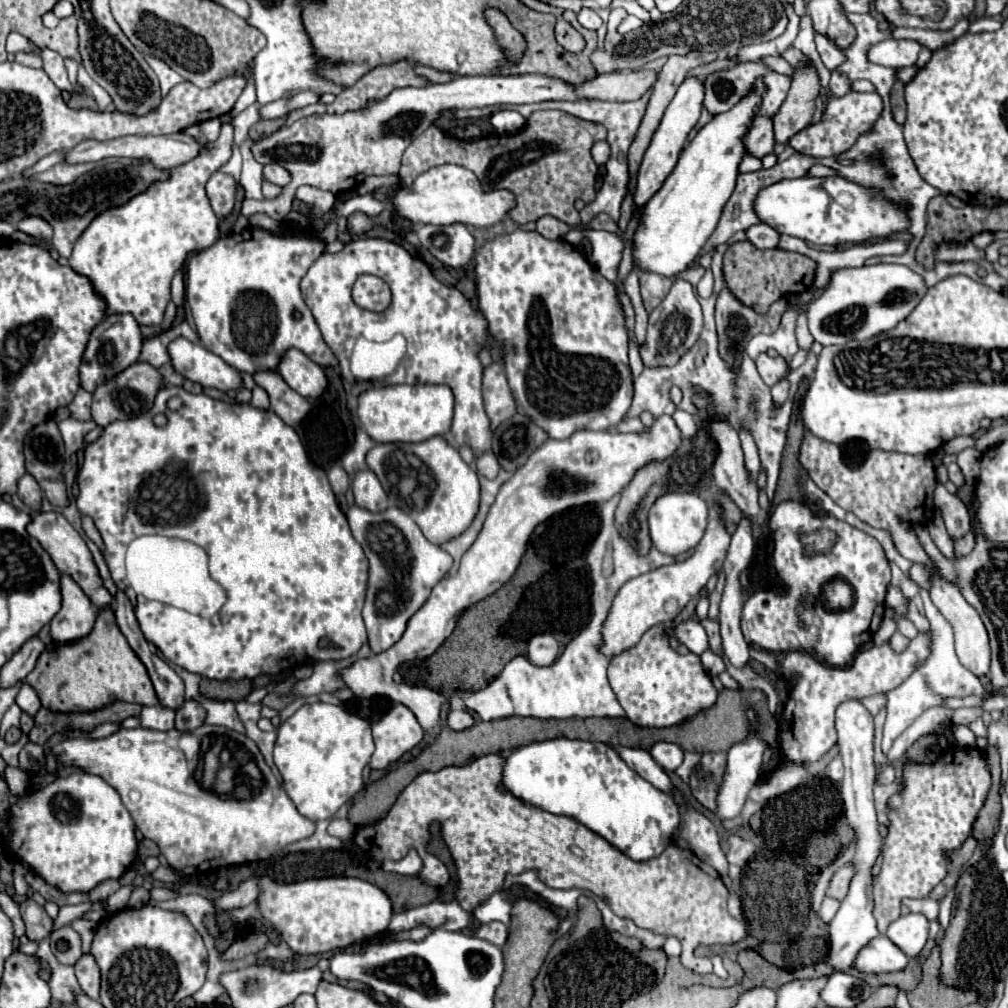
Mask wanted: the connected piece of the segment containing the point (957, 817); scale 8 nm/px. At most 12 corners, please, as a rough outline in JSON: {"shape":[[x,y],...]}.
{"shape":[[980,749],[908,763],[888,799],[878,931],[948,875],[992,775]]}

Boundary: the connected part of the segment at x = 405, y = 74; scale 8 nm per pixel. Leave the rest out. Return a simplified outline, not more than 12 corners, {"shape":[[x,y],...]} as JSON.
{"shape":[[406,61],[376,67],[334,103],[290,111],[288,125],[312,113],[358,109],[398,87],[418,87]]}

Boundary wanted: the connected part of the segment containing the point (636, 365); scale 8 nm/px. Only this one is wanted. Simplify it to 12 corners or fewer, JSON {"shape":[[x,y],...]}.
{"shape":[[629,339],[629,366],[634,378],[644,369],[638,346]]}

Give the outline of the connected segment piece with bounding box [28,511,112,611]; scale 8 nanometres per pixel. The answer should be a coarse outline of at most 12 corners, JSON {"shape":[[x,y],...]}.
{"shape":[[42,511],[30,535],[70,575],[96,611],[112,603],[90,549],[58,511]]}

